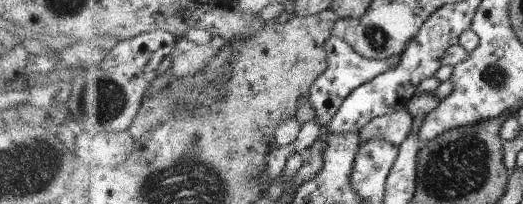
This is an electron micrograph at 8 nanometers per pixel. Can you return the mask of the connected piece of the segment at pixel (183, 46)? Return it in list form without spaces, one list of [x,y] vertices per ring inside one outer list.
[[[188,37],[179,40],[175,53],[171,56],[173,75],[177,79],[203,71],[218,55],[219,49],[212,45],[198,45]]]

